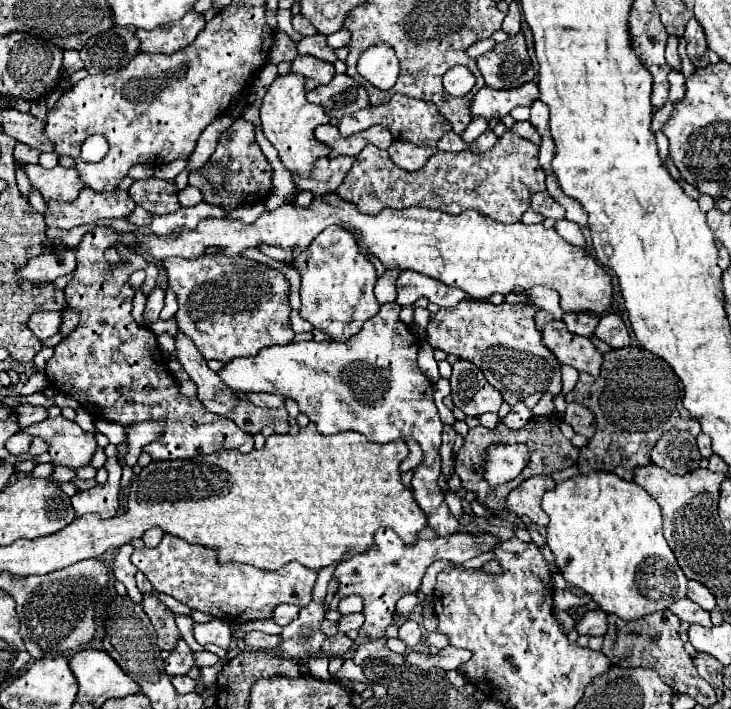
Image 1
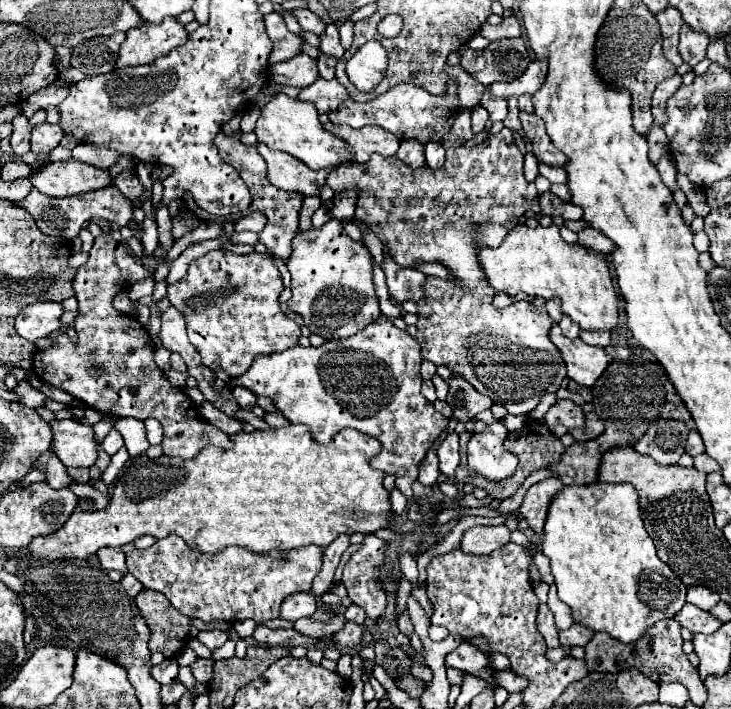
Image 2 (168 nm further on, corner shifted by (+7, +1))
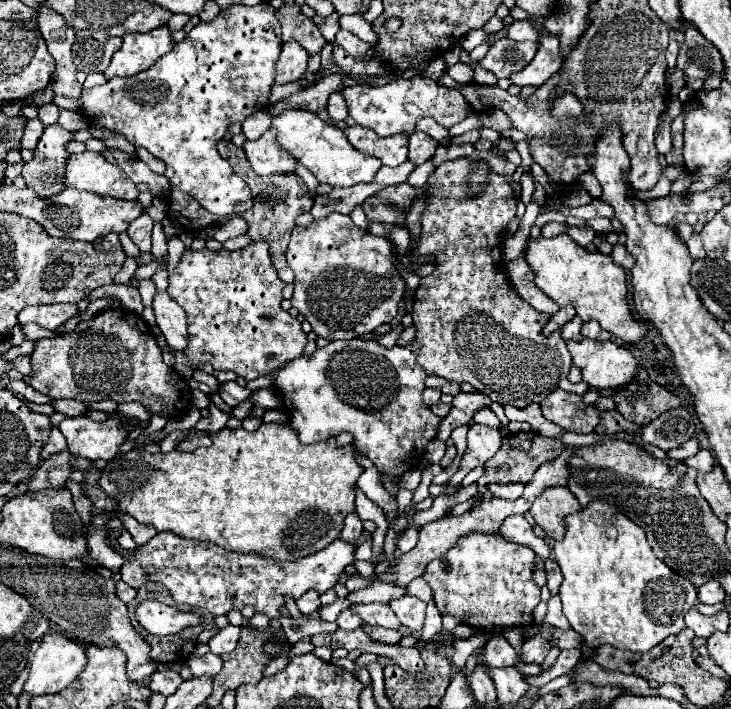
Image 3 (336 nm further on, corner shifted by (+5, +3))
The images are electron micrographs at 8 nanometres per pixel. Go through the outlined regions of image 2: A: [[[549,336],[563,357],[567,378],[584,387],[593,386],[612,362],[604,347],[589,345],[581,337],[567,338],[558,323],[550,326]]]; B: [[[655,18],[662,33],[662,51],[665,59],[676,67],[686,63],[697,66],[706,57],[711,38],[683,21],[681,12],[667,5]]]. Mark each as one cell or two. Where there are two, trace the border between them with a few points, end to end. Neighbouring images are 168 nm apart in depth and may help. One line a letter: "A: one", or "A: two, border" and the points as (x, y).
A: one
B: two, border (685, 24), (679, 30), (677, 43), (678, 54), (683, 62)

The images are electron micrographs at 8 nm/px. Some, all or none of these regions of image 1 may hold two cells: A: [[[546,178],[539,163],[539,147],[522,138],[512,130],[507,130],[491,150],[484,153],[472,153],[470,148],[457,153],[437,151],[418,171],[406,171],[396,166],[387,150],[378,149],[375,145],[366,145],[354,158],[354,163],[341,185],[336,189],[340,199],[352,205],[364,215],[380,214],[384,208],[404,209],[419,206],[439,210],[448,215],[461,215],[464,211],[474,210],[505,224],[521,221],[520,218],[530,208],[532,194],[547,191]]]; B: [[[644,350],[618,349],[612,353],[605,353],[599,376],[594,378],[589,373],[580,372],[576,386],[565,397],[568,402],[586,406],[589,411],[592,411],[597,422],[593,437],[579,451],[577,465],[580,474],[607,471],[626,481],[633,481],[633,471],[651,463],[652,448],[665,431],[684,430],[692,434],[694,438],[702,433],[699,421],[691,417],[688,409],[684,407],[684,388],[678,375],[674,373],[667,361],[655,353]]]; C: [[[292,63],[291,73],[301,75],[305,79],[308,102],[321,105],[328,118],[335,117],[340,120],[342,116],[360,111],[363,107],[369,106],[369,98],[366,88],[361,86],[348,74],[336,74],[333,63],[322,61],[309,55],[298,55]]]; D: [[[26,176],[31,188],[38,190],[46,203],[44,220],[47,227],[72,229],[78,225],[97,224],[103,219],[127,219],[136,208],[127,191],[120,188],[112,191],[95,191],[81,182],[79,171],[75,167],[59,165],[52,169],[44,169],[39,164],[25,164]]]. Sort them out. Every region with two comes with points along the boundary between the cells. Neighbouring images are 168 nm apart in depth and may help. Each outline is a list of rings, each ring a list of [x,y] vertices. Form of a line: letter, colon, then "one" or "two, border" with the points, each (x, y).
A: one
B: one
C: two, border (335, 73), (328, 82), (319, 84), (307, 92)
D: two, border (85, 186), (71, 200), (51, 200), (47, 202)

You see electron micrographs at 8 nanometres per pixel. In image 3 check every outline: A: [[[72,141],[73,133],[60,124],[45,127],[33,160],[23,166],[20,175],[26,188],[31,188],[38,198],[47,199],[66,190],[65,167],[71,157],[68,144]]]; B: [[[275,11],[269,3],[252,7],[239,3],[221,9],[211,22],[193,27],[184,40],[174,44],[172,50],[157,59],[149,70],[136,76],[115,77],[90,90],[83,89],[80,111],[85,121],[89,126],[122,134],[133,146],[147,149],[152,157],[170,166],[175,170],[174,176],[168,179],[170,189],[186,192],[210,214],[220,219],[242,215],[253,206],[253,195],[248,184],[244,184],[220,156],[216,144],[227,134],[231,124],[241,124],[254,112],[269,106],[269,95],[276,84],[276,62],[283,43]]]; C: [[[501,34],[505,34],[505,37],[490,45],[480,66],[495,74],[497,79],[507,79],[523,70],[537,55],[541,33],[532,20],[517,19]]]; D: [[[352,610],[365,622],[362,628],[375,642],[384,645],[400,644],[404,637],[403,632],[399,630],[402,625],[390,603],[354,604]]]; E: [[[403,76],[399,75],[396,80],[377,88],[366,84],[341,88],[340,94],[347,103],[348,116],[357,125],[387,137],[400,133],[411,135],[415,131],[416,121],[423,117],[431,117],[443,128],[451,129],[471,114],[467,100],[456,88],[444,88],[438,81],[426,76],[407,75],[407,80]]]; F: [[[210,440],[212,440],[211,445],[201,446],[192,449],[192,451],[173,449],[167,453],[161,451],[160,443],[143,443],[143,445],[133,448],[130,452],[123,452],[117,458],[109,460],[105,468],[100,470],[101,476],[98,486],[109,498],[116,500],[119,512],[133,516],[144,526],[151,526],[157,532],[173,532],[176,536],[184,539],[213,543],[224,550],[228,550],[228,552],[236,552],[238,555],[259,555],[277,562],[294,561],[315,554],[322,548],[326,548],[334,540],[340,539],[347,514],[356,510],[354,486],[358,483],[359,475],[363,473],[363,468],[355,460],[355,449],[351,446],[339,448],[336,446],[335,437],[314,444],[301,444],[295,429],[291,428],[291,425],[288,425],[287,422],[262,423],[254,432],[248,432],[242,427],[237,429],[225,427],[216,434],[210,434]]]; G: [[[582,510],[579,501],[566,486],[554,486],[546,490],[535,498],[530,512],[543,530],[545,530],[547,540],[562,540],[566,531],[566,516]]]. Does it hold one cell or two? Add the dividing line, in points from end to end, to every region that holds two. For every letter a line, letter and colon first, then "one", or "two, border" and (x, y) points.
A: one
B: one
C: two, border (505, 37), (521, 40), (537, 43)
D: two, border (365, 624), (382, 627), (398, 630)
E: one
F: one
G: one

